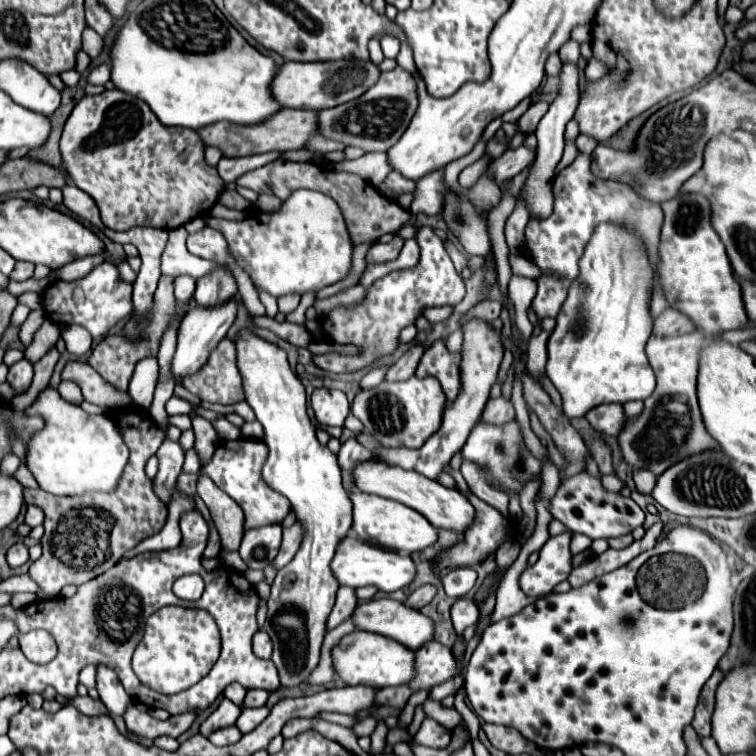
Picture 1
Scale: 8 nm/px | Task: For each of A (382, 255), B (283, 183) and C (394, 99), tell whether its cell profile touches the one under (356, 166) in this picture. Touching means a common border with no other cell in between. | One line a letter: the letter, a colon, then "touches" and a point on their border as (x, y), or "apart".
A: apart
B: touches (351, 172)
C: touches (376, 151)

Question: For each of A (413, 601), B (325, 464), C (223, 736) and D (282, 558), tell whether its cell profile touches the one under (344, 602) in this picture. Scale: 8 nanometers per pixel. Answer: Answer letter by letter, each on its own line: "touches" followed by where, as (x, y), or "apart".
A: apart
B: touches (332, 608)
C: apart
D: apart

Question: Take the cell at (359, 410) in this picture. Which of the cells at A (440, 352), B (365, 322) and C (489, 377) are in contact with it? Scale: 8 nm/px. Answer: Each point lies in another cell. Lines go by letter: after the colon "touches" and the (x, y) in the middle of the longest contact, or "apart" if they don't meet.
A: touches (439, 384)
B: apart
C: touches (425, 441)

